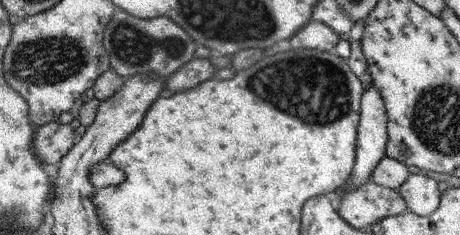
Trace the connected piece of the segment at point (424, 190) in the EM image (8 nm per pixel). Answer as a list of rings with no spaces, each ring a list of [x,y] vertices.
[[[409,173],[398,192],[406,201],[408,211],[427,217],[438,208],[441,192],[438,183],[424,174]]]

